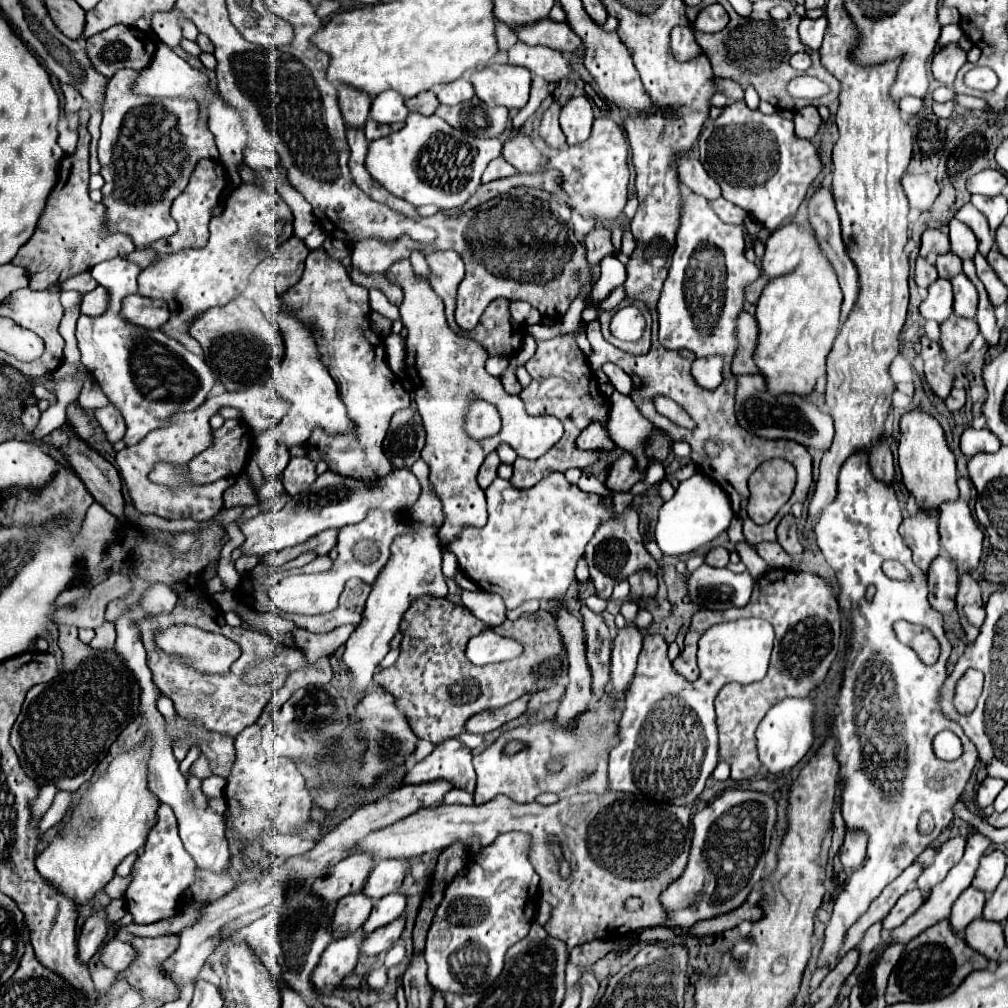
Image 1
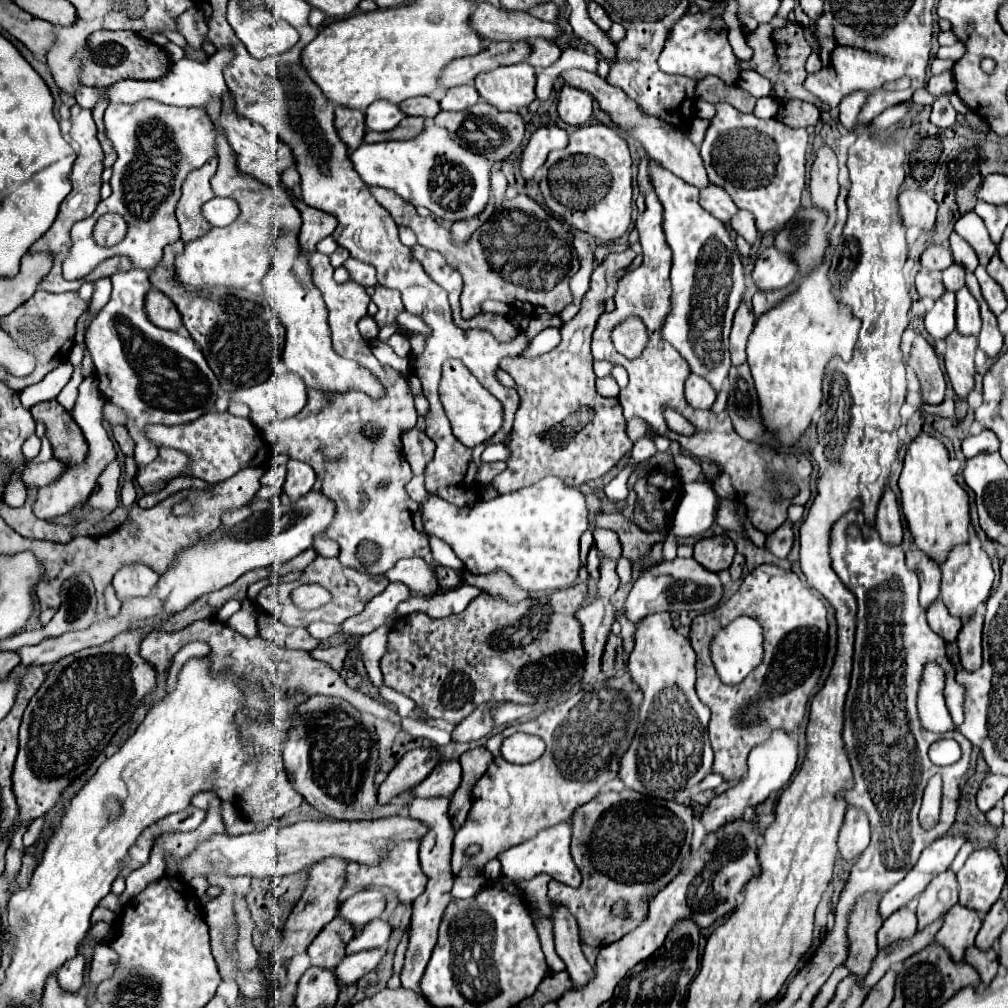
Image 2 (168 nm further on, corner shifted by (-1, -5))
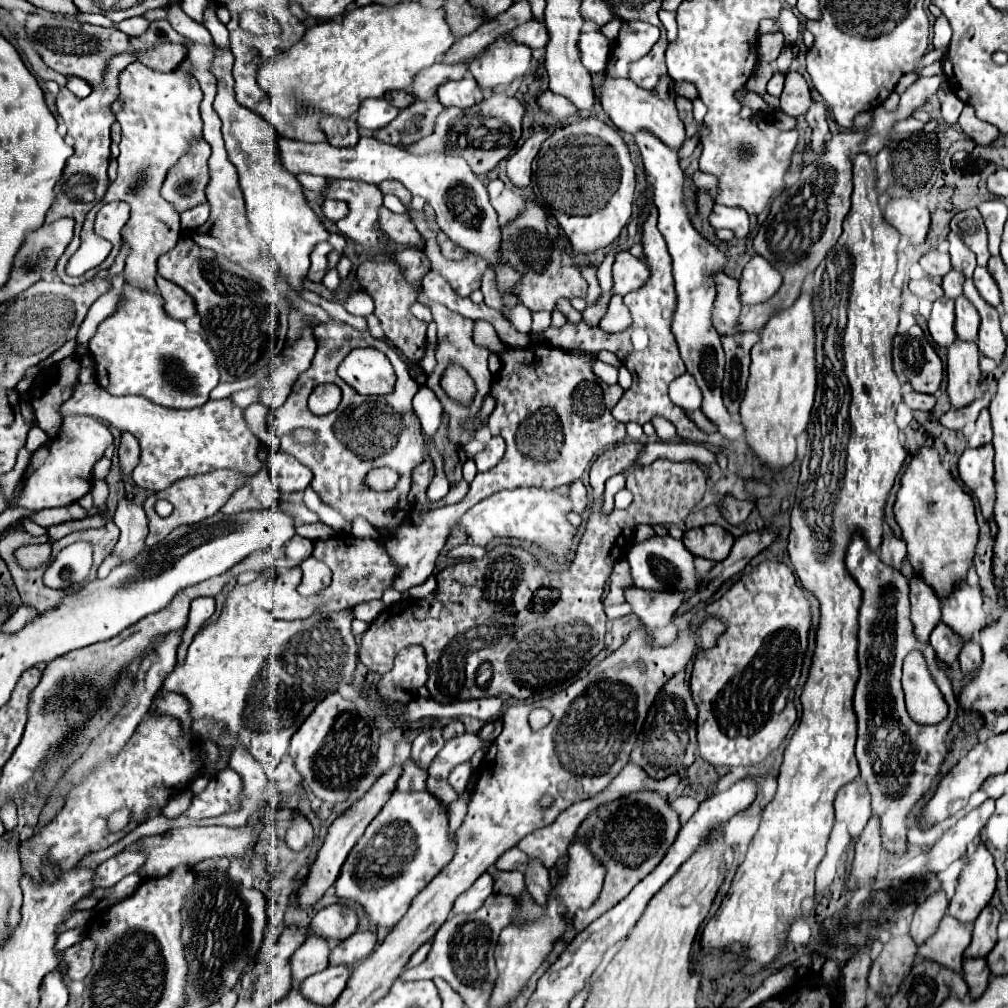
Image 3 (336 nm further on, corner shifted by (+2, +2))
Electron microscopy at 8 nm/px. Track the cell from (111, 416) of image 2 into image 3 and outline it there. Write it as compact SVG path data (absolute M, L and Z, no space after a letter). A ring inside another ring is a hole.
M97 383L75 385L73 395L61 407L61 413L79 413L91 415L101 421L109 421L109 425L119 431L129 431L137 437L141 445L141 461L133 469L133 481L151 491L163 491L177 479L209 473L215 469L239 469L249 477L255 475L263 463L257 457L259 439L249 429L243 409L237 407L231 399L207 401L203 407L175 411L147 401L145 397L115 397L103 391Z

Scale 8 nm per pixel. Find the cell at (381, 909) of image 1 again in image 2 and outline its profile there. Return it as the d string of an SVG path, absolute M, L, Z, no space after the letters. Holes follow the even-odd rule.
M372 920L370 924L362 926L362 928L356 928L354 932L354 938L350 940L348 948L346 948L346 954L354 954L354 952L364 952L364 950L370 950L370 948L384 948L388 938L390 938L390 924L386 920Z

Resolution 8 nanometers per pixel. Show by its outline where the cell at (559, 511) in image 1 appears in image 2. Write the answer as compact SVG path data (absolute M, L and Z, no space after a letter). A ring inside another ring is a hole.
M552 476L540 480L534 488L524 488L512 494L484 500L468 510L454 508L454 504L446 504L446 500L440 496L430 494L422 504L422 520L426 532L444 540L472 574L486 574L494 568L502 568L512 574L518 586L526 592L562 590L574 584L580 568L580 536L588 528L584 494L578 488L570 488Z

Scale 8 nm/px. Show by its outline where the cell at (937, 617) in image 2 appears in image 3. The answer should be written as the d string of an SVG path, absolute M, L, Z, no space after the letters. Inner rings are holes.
M939 621L939 625L935 625L935 629L931 631L931 639L929 643L935 647L937 651L937 657L945 663L955 663L961 647L963 647L963 639L947 625L943 625Z

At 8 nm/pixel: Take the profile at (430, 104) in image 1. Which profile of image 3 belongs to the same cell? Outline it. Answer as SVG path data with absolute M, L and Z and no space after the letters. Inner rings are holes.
M391 91L385 95L387 101L391 101L391 105L395 105L397 109L405 109L415 101L415 95L409 91Z

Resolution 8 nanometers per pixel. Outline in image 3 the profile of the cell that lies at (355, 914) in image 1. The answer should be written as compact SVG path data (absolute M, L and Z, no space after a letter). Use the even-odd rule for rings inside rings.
M311 935L301 945L301 949L295 951L291 957L291 971L293 971L293 983L301 983L309 975L323 971L329 965L329 941L323 935Z

